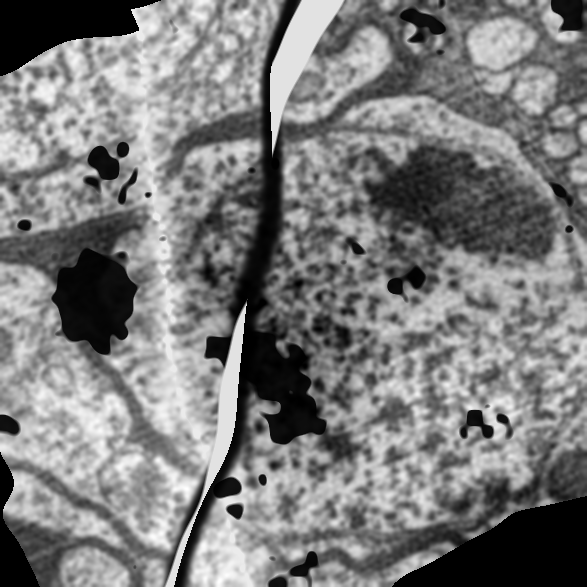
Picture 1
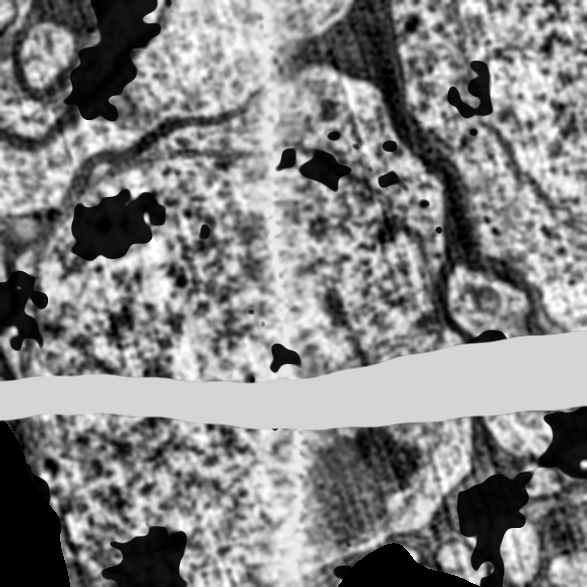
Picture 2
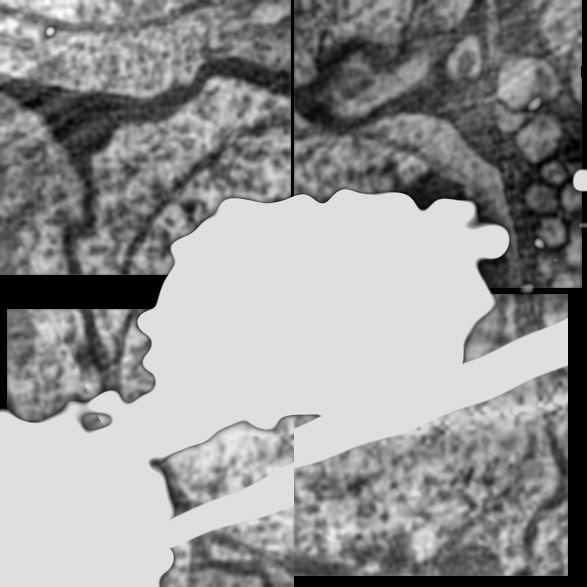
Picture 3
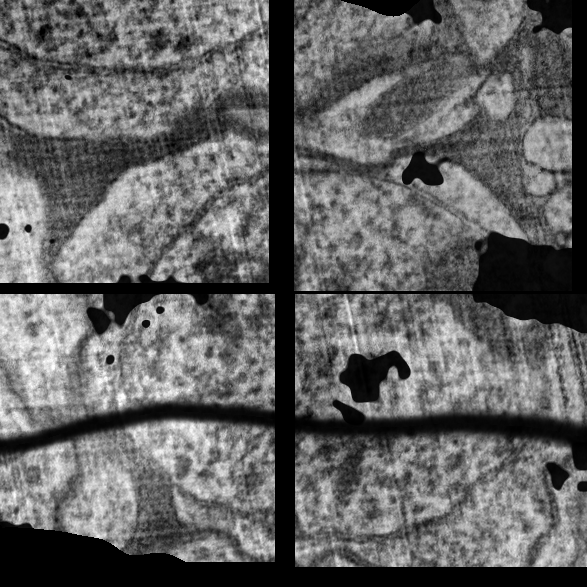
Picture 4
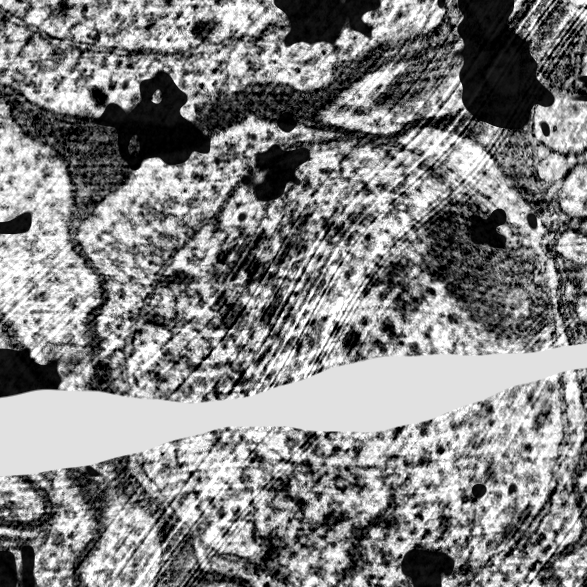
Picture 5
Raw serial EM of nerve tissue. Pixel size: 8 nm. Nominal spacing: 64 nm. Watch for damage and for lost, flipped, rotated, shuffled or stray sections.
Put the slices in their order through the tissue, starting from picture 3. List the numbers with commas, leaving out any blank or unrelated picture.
3, 1, 2, 5, 4

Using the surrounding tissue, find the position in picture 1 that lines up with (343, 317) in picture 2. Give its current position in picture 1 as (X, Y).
(332, 223)

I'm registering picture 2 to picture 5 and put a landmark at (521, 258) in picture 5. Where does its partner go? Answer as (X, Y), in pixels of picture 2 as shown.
(381, 512)

